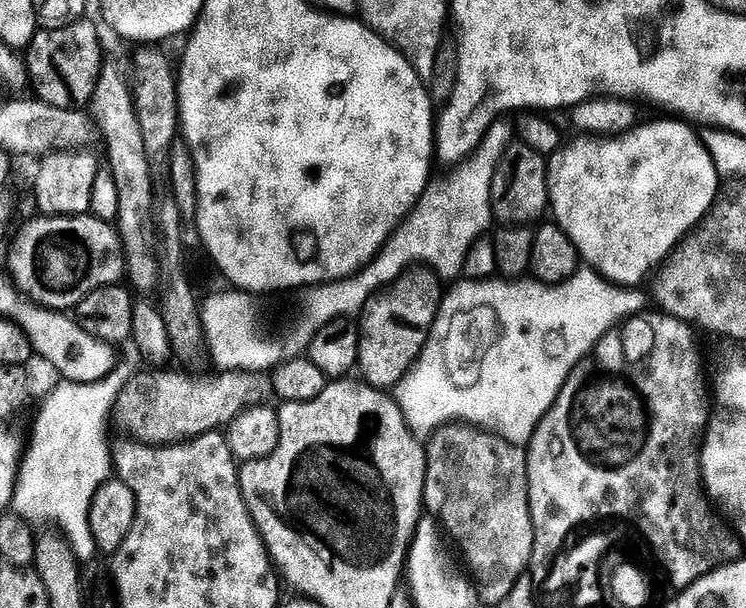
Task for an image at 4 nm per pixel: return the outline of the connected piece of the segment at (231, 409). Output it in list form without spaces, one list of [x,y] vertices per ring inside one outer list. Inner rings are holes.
[[[231,370],[208,380],[194,380],[176,372],[146,376],[150,390],[148,428],[131,436],[135,443],[148,447],[167,447],[183,443],[230,424],[238,413],[267,405],[273,399],[272,383],[263,372]]]

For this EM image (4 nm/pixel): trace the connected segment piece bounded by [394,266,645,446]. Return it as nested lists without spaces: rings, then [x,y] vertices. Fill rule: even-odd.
[[[587,266],[577,268],[564,284],[492,283],[464,278],[453,283],[449,292],[447,289],[443,293],[420,359],[394,389],[395,403],[413,433],[420,434],[423,428],[432,430],[445,422],[456,421],[485,432],[495,432],[509,444],[519,445],[519,440],[526,439],[541,427],[566,378],[583,361],[580,359],[588,351],[591,353],[596,343],[617,326],[645,311],[644,300],[636,293],[638,291],[614,284],[595,268]]]

